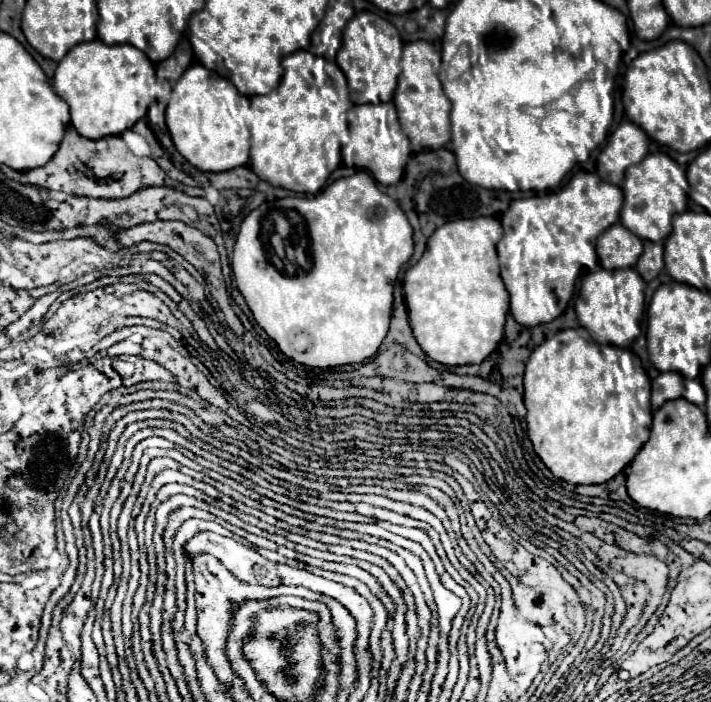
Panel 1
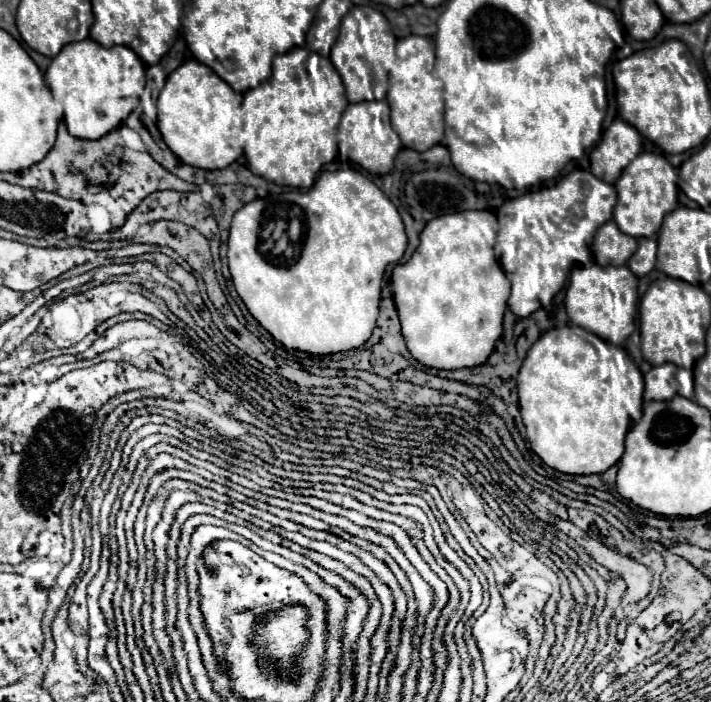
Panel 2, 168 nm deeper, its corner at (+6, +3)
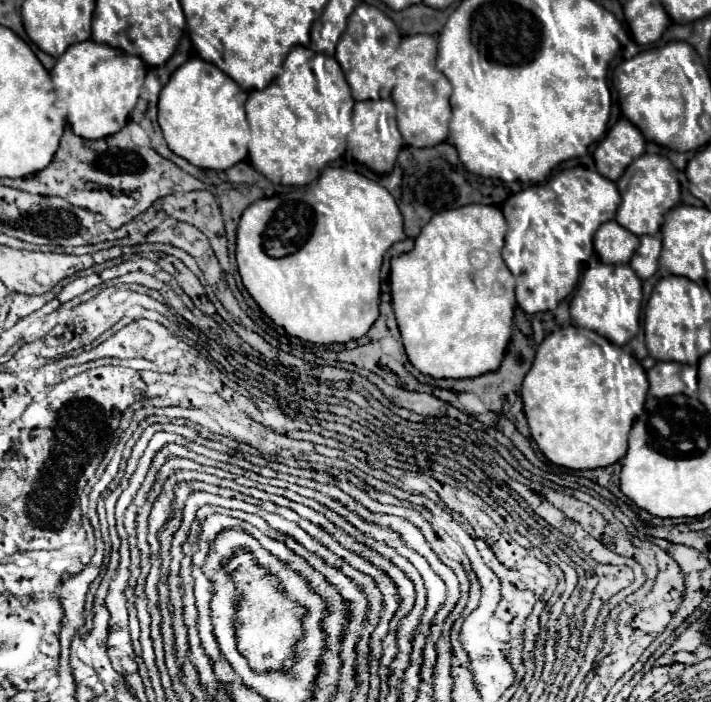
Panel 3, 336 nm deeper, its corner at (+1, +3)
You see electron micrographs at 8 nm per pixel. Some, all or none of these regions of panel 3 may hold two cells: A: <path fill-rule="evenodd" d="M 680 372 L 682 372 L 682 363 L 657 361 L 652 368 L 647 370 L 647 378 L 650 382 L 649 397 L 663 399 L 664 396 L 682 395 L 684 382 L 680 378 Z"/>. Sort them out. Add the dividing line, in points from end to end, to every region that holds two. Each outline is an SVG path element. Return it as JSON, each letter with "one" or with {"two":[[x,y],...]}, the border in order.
{"A":"one"}

